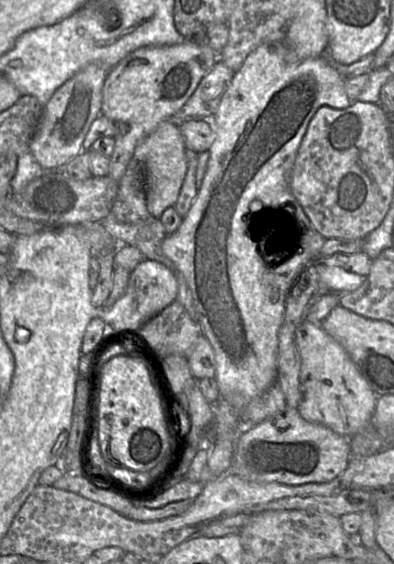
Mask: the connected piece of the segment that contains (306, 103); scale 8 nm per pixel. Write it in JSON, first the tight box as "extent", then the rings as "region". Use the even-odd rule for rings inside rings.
{"extent":[161,42,353,413],"region":[[[284,42],[264,43],[254,49],[246,57],[241,68],[235,72],[230,86],[223,94],[218,109],[212,117],[215,138],[208,150],[210,157],[197,196],[188,213],[182,218],[178,229],[172,234],[167,235],[161,244],[163,254],[173,262],[185,279],[196,309],[196,322],[214,350],[216,361],[215,379],[218,384],[220,397],[242,413],[250,401],[260,397],[277,381],[278,334],[285,316],[287,297],[303,270],[310,264],[318,261],[321,248],[325,242],[325,238],[313,228],[303,208],[291,192],[290,174],[301,141],[317,110],[322,106],[334,109],[346,109],[353,102],[346,94],[345,79],[345,76],[341,75],[329,64],[325,56],[300,59]],[[279,206],[293,210],[294,216],[291,216],[290,219],[282,216],[281,210],[283,208],[279,208]]]}

